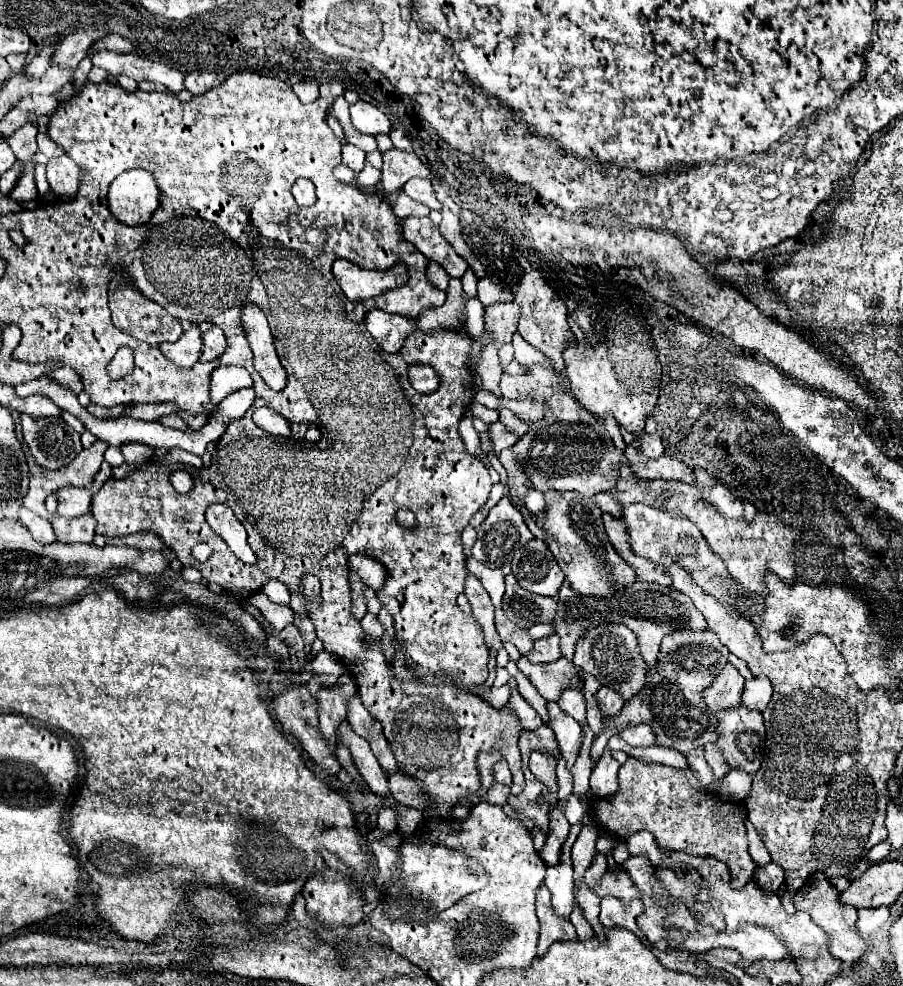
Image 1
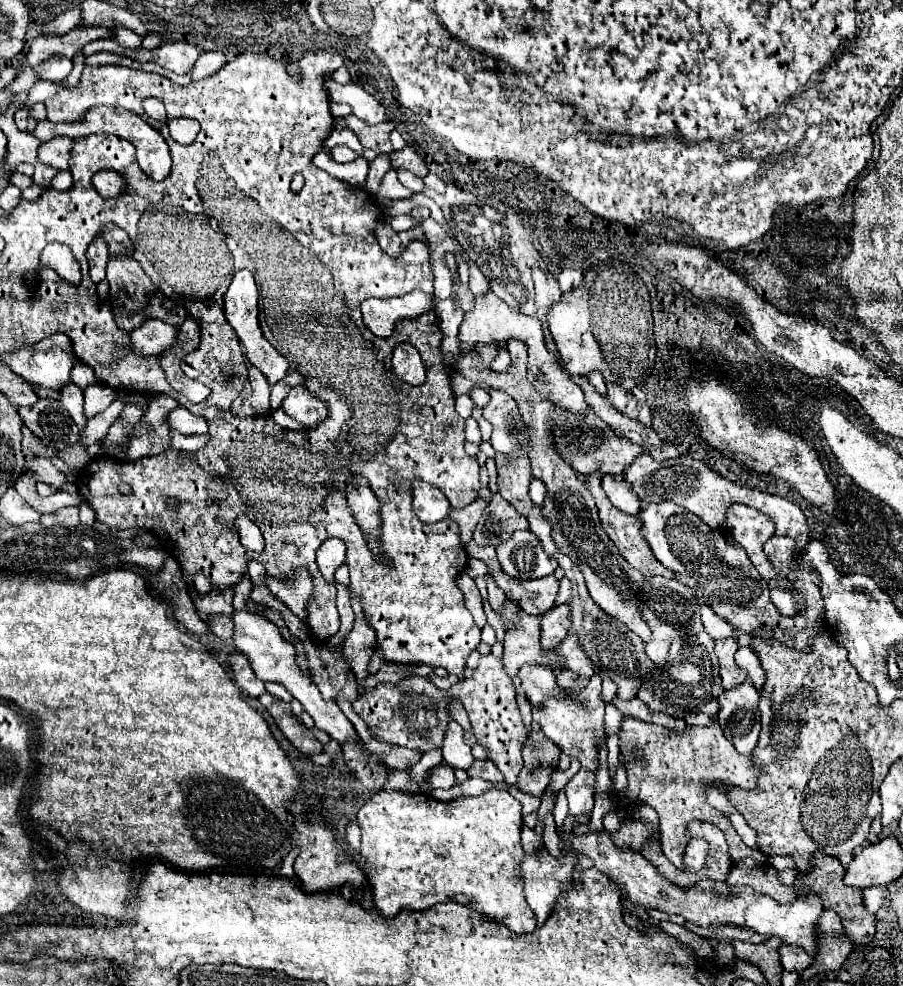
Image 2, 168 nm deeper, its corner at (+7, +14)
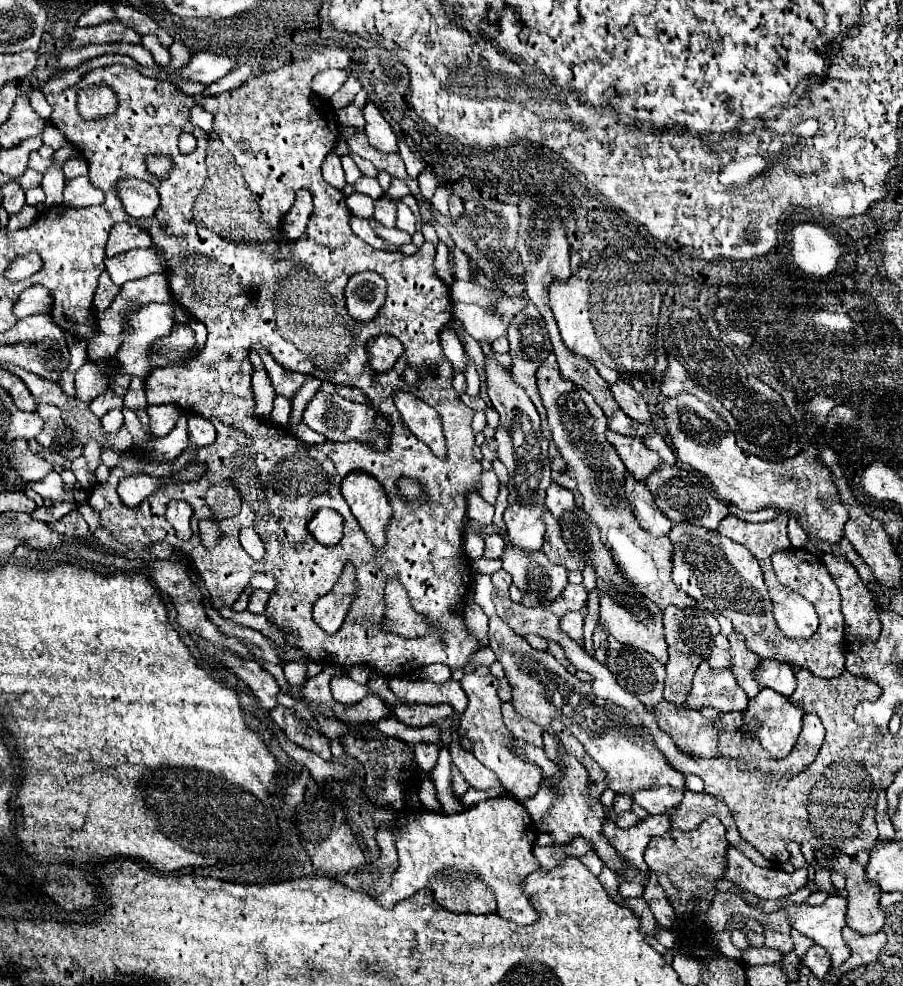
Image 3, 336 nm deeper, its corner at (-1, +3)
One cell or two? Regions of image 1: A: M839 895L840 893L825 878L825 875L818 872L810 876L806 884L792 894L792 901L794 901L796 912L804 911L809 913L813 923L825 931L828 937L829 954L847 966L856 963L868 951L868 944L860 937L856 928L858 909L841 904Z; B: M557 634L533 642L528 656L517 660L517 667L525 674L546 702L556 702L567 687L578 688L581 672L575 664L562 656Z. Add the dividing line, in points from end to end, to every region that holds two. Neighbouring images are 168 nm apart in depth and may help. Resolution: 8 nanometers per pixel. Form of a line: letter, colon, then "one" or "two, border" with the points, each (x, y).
A: one
B: two, border (527, 656), (526, 658), (533, 663), (550, 662), (561, 657)

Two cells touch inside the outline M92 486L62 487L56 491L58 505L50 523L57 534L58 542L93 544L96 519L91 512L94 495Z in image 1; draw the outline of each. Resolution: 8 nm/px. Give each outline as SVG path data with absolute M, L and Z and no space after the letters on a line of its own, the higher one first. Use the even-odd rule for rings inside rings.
M92 484L79 488L59 488L56 491L58 505L56 514L67 518L78 518L92 514L91 501L94 495Z
M54 514L53 529L58 537L58 542L65 544L93 544L95 538L96 519L93 514L83 515L78 518L67 518Z

